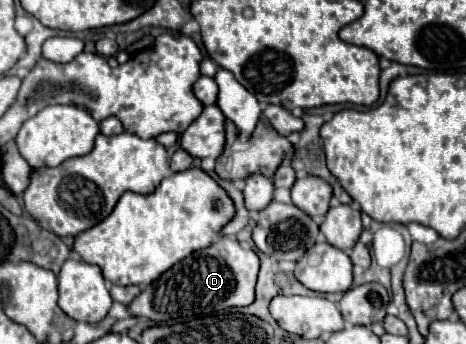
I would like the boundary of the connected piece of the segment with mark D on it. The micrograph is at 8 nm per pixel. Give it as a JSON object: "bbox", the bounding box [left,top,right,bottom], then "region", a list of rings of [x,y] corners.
{"bbox":[129,236,259,324],"region":[[[221,236],[211,246],[193,252],[185,260],[177,262],[157,282],[151,282],[129,304],[131,314],[149,318],[161,324],[173,324],[181,318],[201,316],[233,306],[247,306],[255,300],[255,280],[259,272],[259,258],[255,250],[245,250],[237,240]]]}

